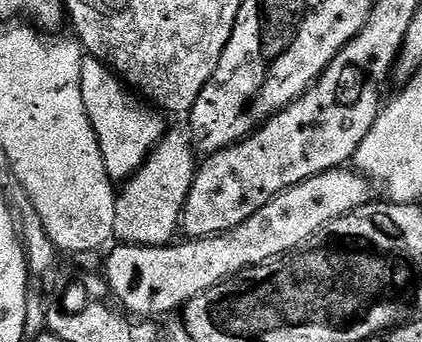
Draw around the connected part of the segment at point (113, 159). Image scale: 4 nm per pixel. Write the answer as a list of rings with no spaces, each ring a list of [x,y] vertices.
[[[88,58],[83,64],[83,100],[93,129],[99,137],[99,148],[106,161],[107,174],[112,180],[127,181],[139,171],[150,158],[151,152],[163,142],[164,116],[148,106],[142,98],[132,94],[102,62],[100,63]]]

